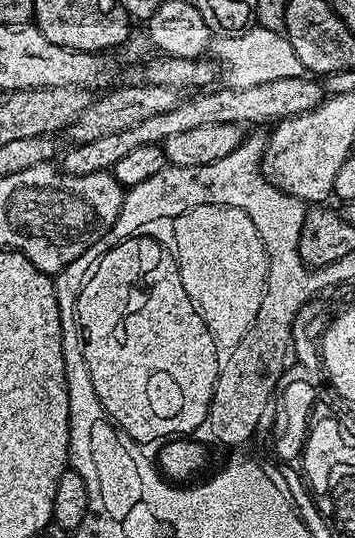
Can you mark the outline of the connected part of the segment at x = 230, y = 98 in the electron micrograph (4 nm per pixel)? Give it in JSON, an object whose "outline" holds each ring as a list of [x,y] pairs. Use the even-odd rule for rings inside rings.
{"outline":[[[310,76],[274,80],[268,84],[256,84],[256,88],[218,89],[195,93],[187,97],[190,98],[187,102],[179,101],[168,112],[148,116],[148,120],[140,120],[140,124],[135,124],[132,128],[124,128],[124,132],[112,132],[112,136],[100,136],[100,140],[88,140],[88,144],[70,148],[66,154],[66,162],[64,161],[66,173],[86,176],[101,170],[110,172],[113,171],[116,160],[121,160],[127,152],[133,152],[135,148],[140,148],[144,144],[164,144],[168,136],[176,136],[176,132],[188,132],[204,124],[228,124],[229,122],[239,124],[251,122],[254,126],[262,126],[265,122],[277,124],[284,118],[315,110],[324,101],[323,83]]]}

